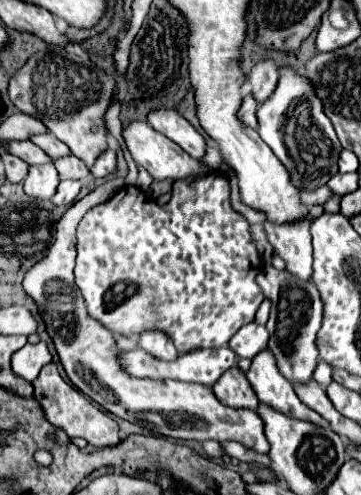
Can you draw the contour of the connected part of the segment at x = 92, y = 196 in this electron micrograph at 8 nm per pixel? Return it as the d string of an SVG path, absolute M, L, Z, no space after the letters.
M111 179L101 187L93 189L81 201L71 205L67 213L59 219L55 241L49 247L49 253L33 265L25 279L23 287L25 293L31 295L37 305L39 313L47 325L47 333L51 335L55 349L59 353L61 365L65 367L67 377L71 383L97 401L109 413L151 429L161 437L171 439L193 439L193 441L237 441L255 453L267 453L267 439L263 435L263 421L255 411L245 409L231 409L217 401L213 391L205 385L195 383L181 383L181 381L153 381L153 379L139 379L119 365L117 361L117 343L115 337L99 325L99 321L91 319L85 311L85 301L79 293L79 287L73 281L73 267L75 267L75 227L83 219L83 215L99 203L109 201L121 187L125 179Z

